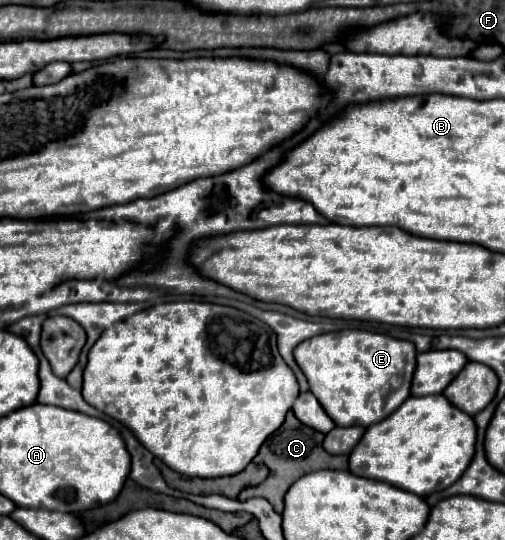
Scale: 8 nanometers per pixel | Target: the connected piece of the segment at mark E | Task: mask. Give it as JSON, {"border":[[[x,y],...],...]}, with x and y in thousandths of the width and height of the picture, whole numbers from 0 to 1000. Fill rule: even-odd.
{"border":[[[709,609],[606,628],[582,646],[582,665],[650,772],[677,791],[733,791],[780,765],[812,735],[816,691],[824,683],[824,646],[812,631]]]}

